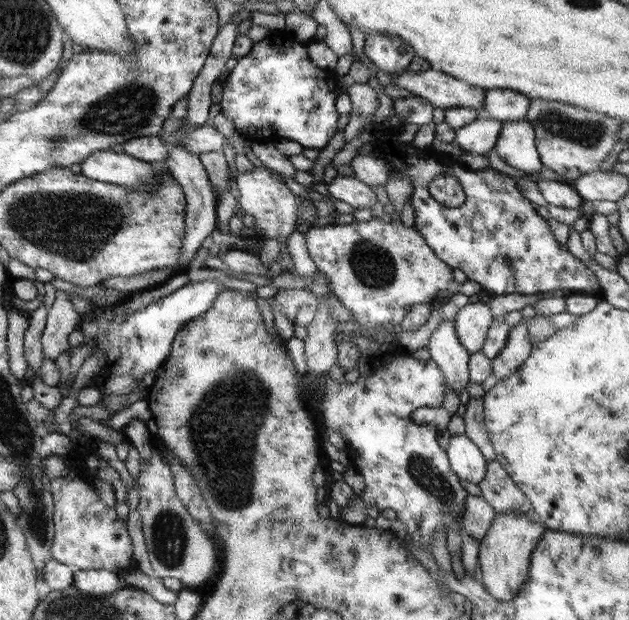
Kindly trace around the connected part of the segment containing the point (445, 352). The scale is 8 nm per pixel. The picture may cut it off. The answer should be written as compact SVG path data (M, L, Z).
M452 321L441 322L432 333L427 348L431 359L444 372L449 387L458 393L460 405L467 405L471 401L466 387L470 381L468 362L471 354L460 343L454 328Z

